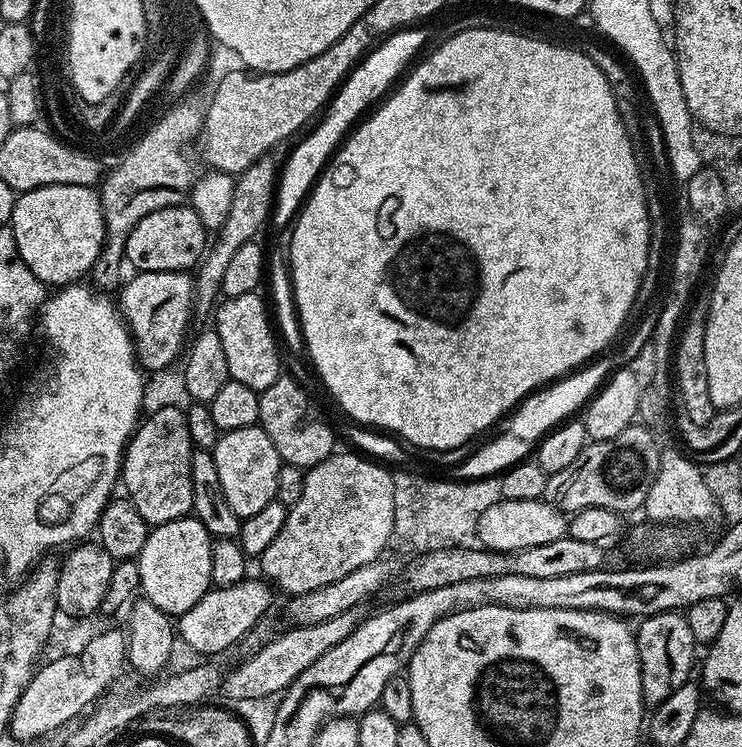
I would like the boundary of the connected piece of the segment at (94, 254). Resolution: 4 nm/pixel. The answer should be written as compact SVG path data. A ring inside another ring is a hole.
M42 186L16 197L10 225L22 262L46 286L75 284L91 273L104 245L104 211L95 187Z

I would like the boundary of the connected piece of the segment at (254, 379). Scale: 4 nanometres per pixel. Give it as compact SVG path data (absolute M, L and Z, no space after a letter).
M255 291L229 296L219 301L214 312L214 330L218 338L222 338L222 347L226 350L229 377L242 382L242 386L250 386L250 390L258 393L267 390L282 374L276 336L272 333L271 322L268 321L268 308L260 295L259 291Z

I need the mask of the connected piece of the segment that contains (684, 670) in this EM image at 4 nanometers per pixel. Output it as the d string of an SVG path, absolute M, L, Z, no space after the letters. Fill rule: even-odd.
M663 612L643 617L635 629L636 645L640 648L640 673L645 705L655 706L669 698L674 690L690 680L693 675L692 659L698 645L690 634L687 615L680 612ZM640 624L640 628L639 628Z

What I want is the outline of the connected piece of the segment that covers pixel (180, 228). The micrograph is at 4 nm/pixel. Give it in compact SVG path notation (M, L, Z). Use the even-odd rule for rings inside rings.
M192 207L163 208L154 210L154 214L146 214L146 218L142 218L142 222L138 222L134 230L130 230L124 247L124 258L129 265L133 264L136 272L188 272L199 265L209 244L209 229L205 228L202 218L198 218Z

